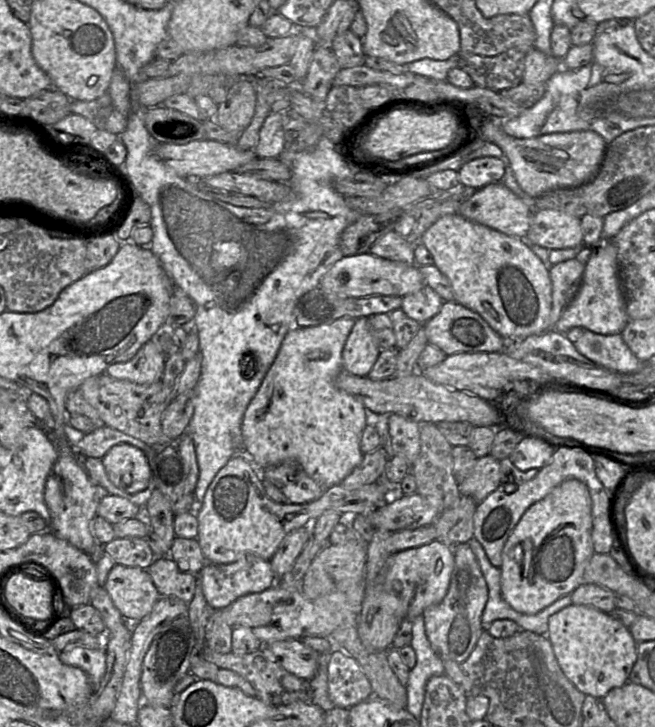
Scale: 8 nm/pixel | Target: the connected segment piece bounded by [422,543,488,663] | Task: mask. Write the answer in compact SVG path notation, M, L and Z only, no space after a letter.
M457 544L452 548L454 568L447 594L440 603L426 608L422 617L427 637L435 652L442 659L462 663L469 657L484 630L481 617L488 599L488 588L469 544Z

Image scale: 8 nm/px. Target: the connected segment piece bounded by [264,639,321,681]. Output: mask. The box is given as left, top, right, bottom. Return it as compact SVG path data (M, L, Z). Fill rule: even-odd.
M299 639L278 640L266 646L290 673L310 681L318 669L320 653Z

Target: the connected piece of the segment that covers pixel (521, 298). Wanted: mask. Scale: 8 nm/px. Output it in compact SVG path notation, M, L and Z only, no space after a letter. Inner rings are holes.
M448 214L429 227L417 243L430 251L434 258L433 265L450 281L454 301L478 313L506 341L539 335L550 330L552 283L549 271L525 239L508 236L460 214Z

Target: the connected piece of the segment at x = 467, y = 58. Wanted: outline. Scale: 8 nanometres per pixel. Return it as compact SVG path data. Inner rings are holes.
M510 49L493 57L459 52L457 63L472 78L474 86L502 91L522 82L525 58L526 53L517 49Z

